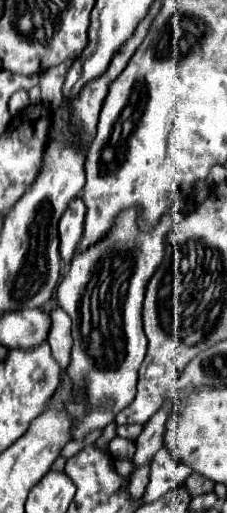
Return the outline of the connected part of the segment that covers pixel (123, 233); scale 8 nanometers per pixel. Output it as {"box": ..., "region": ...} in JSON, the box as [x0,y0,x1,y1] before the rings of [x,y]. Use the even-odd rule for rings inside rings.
{"box":[58,207,182,439],"region":[[[172,207],[168,215],[150,231],[138,231],[136,227],[136,217],[138,211],[124,211],[118,217],[118,225],[112,229],[112,233],[102,239],[102,243],[96,243],[88,251],[82,251],[72,259],[70,271],[64,275],[60,287],[58,287],[58,305],[70,315],[72,319],[72,361],[70,367],[66,369],[68,375],[76,375],[76,385],[84,389],[84,401],[78,405],[76,403],[68,405],[68,411],[76,419],[74,427],[74,439],[82,439],[88,431],[92,429],[104,429],[108,423],[114,421],[114,417],[134,399],[136,395],[136,379],[138,379],[138,367],[144,359],[146,353],[146,335],[142,329],[142,299],[144,299],[144,289],[150,277],[154,275],[158,263],[164,257],[164,241],[166,235],[170,233],[174,221],[182,219],[180,207]]]}

